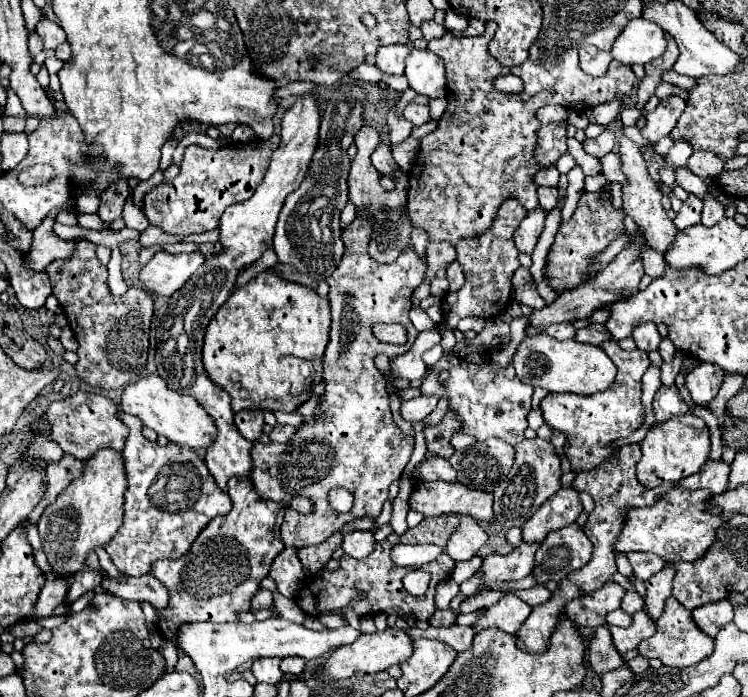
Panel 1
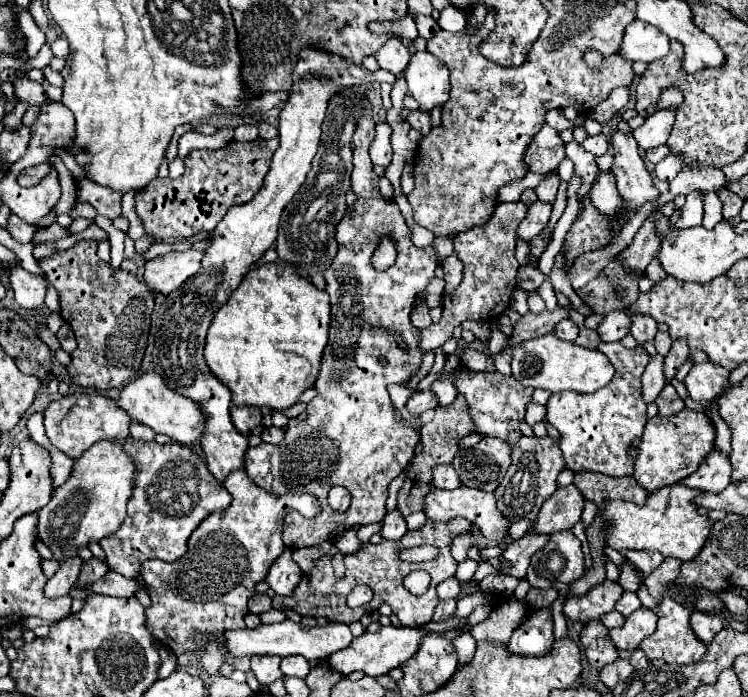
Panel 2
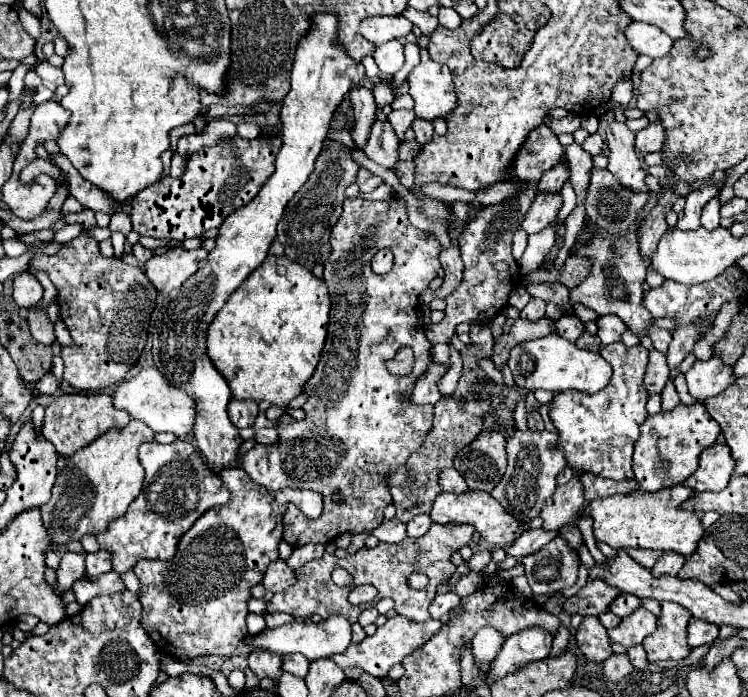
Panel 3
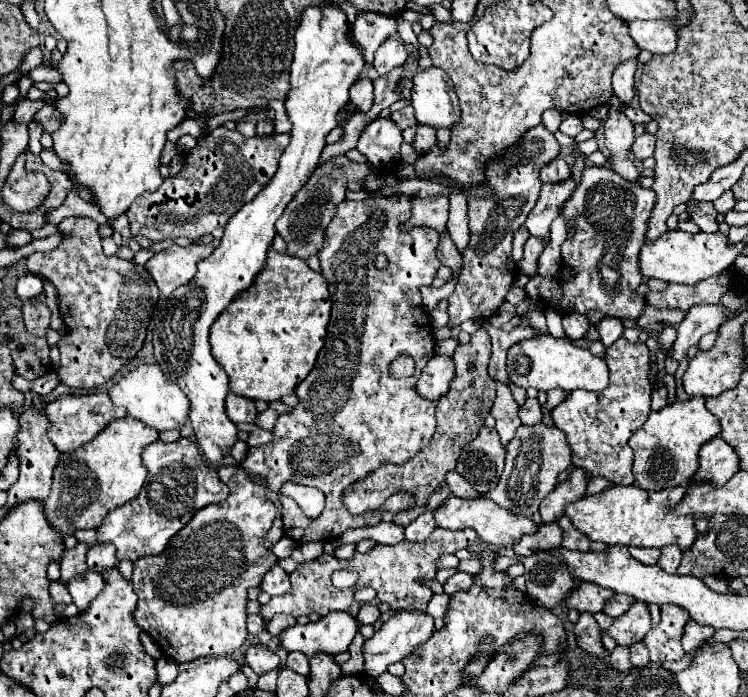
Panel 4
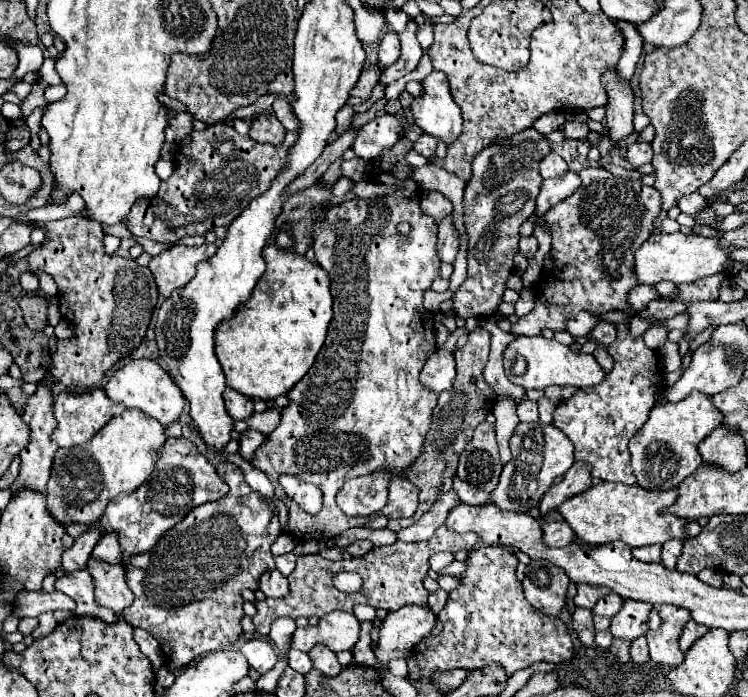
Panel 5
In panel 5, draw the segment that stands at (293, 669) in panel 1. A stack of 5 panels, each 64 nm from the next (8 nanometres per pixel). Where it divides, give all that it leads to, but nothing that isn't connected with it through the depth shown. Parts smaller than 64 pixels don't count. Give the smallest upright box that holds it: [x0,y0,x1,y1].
[288,650,312,674]

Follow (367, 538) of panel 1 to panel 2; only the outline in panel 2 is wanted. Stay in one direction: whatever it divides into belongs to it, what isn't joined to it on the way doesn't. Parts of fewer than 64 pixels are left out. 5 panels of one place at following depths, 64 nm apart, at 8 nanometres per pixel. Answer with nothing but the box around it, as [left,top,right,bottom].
[334,528,362,554]

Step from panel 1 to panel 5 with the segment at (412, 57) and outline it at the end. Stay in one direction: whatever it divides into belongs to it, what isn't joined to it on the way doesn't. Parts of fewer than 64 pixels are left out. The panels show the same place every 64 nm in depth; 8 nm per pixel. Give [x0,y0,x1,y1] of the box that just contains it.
[412,72,462,140]

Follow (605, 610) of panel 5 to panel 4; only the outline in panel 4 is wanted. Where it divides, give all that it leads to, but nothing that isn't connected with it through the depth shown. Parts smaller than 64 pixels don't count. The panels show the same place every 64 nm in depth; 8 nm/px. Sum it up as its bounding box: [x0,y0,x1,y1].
[604,594,636,618]

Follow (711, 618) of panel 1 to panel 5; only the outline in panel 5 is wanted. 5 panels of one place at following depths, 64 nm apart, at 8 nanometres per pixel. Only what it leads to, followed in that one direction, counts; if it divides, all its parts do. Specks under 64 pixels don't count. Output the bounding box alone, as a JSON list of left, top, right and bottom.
[680,620,708,652]

